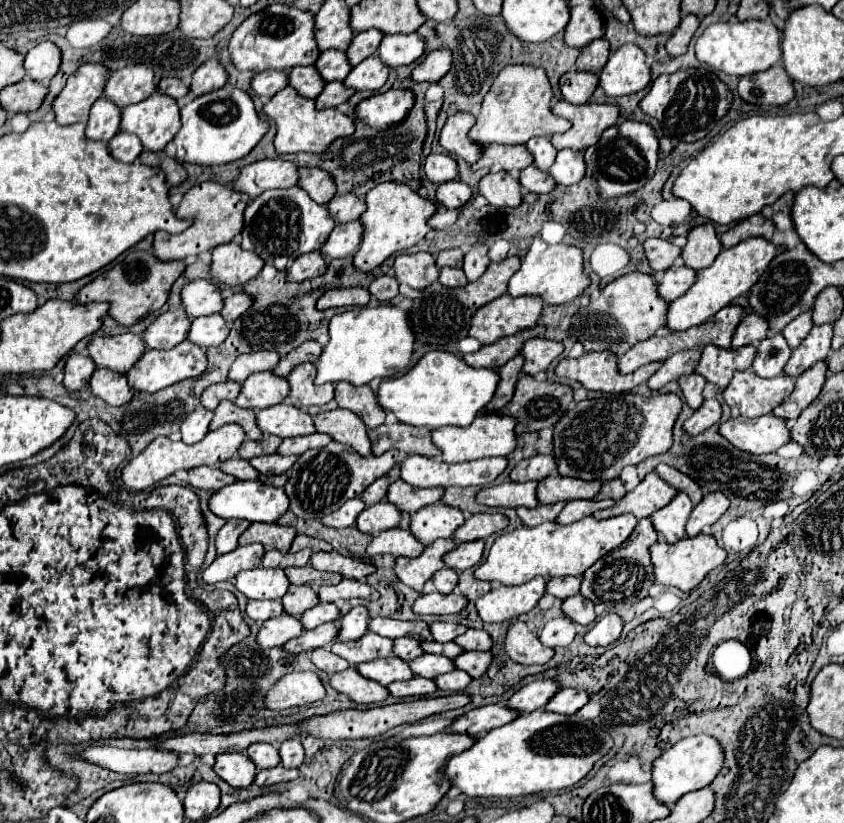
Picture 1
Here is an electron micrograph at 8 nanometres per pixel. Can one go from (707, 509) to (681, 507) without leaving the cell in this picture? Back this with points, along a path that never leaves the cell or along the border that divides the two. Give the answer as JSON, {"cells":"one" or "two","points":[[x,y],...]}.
{"cells":"two","points":[[687,535],[686,524],[688,523],[689,517],[692,515],[692,512],[694,511],[695,505]]}

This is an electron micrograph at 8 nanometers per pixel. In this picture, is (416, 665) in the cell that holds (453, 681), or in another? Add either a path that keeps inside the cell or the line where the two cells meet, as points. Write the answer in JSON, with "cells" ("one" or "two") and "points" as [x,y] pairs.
{"cells":"two","points":[[435,679],[438,676],[441,676],[442,674],[453,672],[457,669]]}

